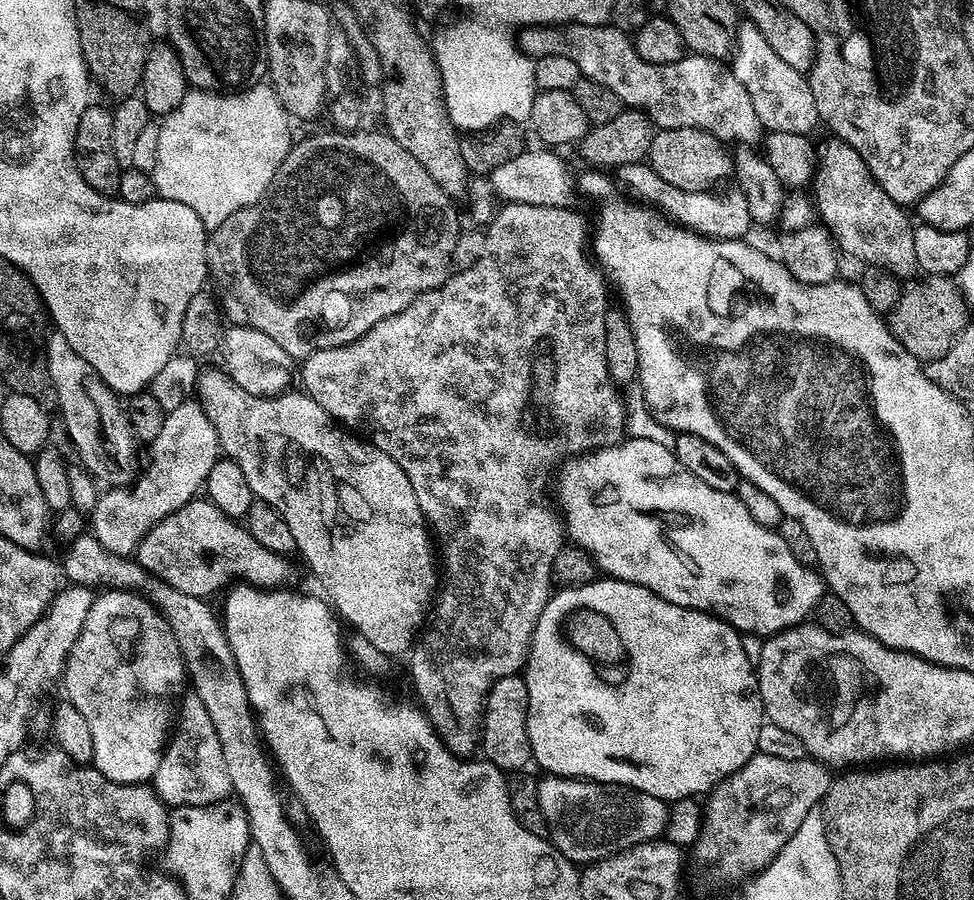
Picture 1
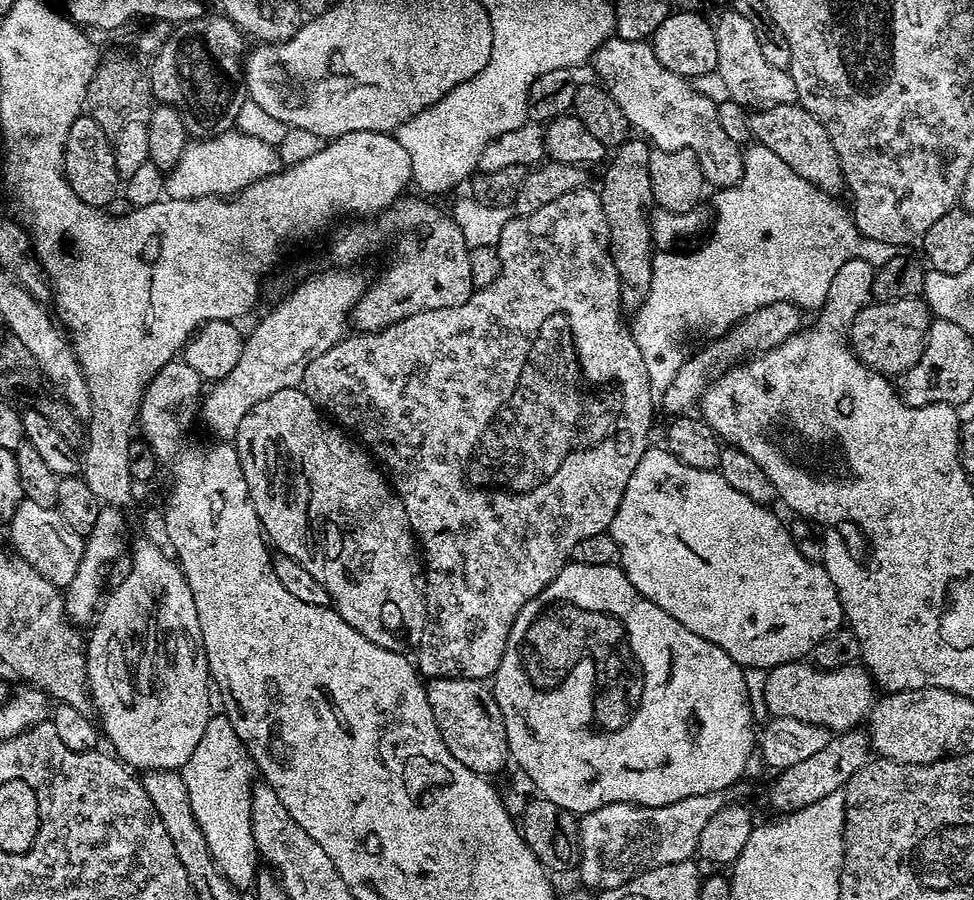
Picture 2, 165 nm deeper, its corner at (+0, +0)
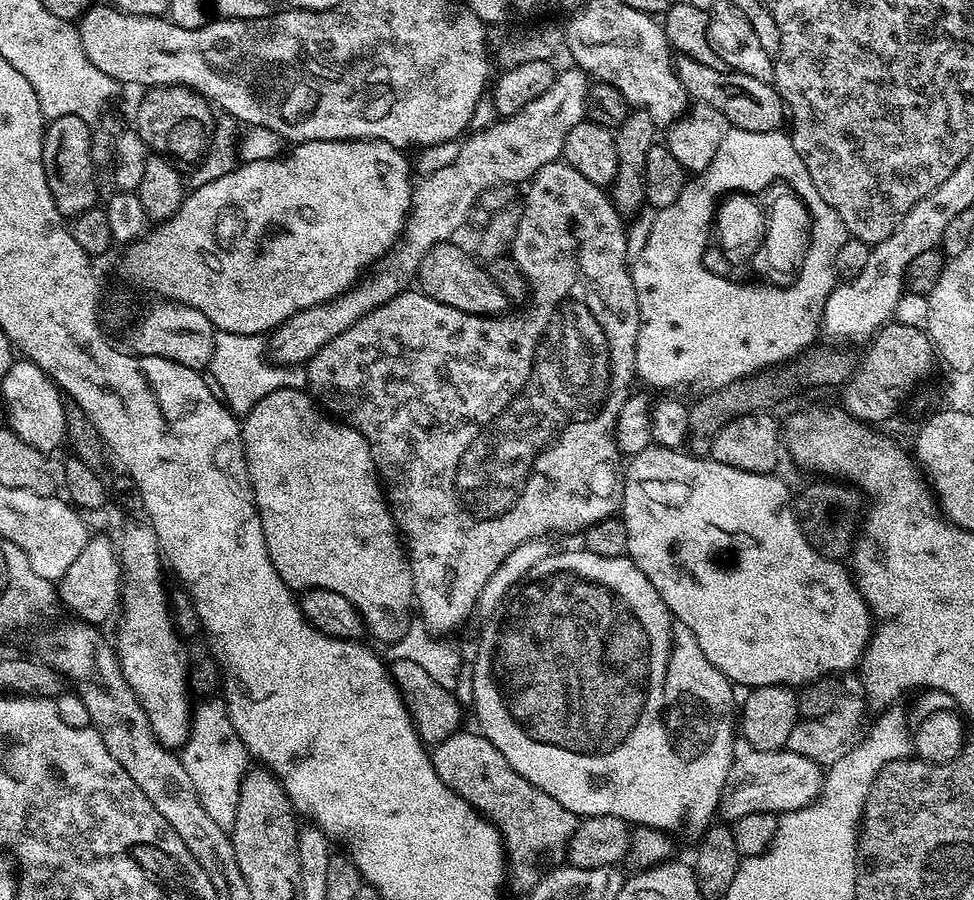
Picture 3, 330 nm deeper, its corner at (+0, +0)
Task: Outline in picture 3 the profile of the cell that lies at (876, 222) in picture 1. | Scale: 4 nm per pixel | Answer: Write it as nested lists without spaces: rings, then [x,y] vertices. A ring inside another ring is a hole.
[[[677,55],[674,60],[676,73],[693,101],[709,104],[726,114],[729,125],[755,132],[775,132],[786,120],[784,100],[769,81],[744,76],[740,72],[704,66],[689,56]]]

